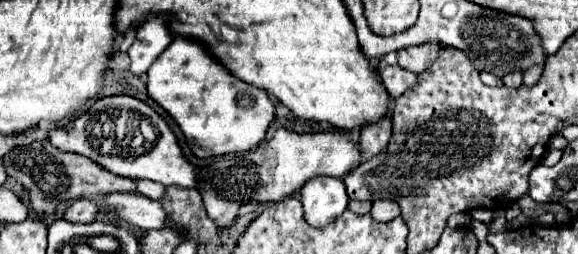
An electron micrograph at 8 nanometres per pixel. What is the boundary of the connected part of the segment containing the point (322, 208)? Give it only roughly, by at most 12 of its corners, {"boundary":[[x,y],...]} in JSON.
{"boundary":[[312,178],[300,190],[310,226],[328,226],[348,208],[340,178]]}

